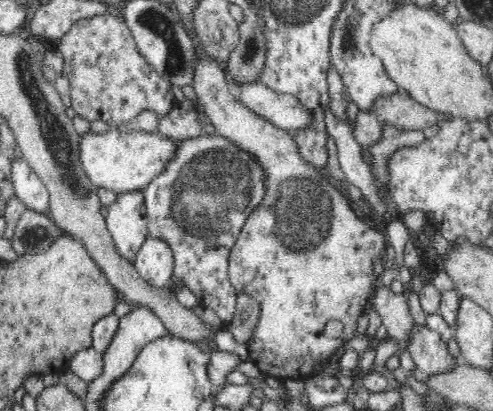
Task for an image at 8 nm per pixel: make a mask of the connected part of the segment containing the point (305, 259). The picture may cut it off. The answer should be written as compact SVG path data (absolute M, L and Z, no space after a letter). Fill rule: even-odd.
M199 43L197 51L200 53L199 65L192 86L207 119L218 135L233 143L240 153L254 158L253 162L262 169L265 181L265 196L257 209L247 216L228 259L229 279L235 291L250 295L261 308L257 327L248 342L250 360L266 376L283 379L309 377L356 333L357 319L367 305L374 281L373 263L385 258L386 235L359 219L349 199L345 198L346 191L338 190L335 179L327 170L317 170L317 166L301 155L291 133L275 127L239 102L237 95L230 91L223 63L211 60ZM331 319L343 323L343 332L337 338L328 337L324 332Z

